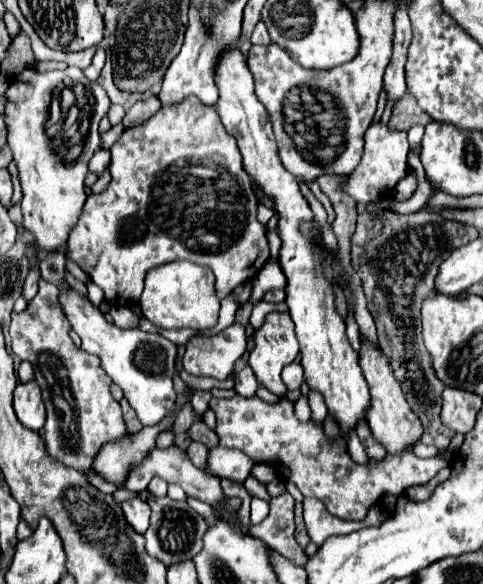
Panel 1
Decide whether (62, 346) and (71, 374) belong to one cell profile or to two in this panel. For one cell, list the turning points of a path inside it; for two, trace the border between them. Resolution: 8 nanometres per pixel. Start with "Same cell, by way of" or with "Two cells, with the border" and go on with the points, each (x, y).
Same cell, by way of (76, 359)

